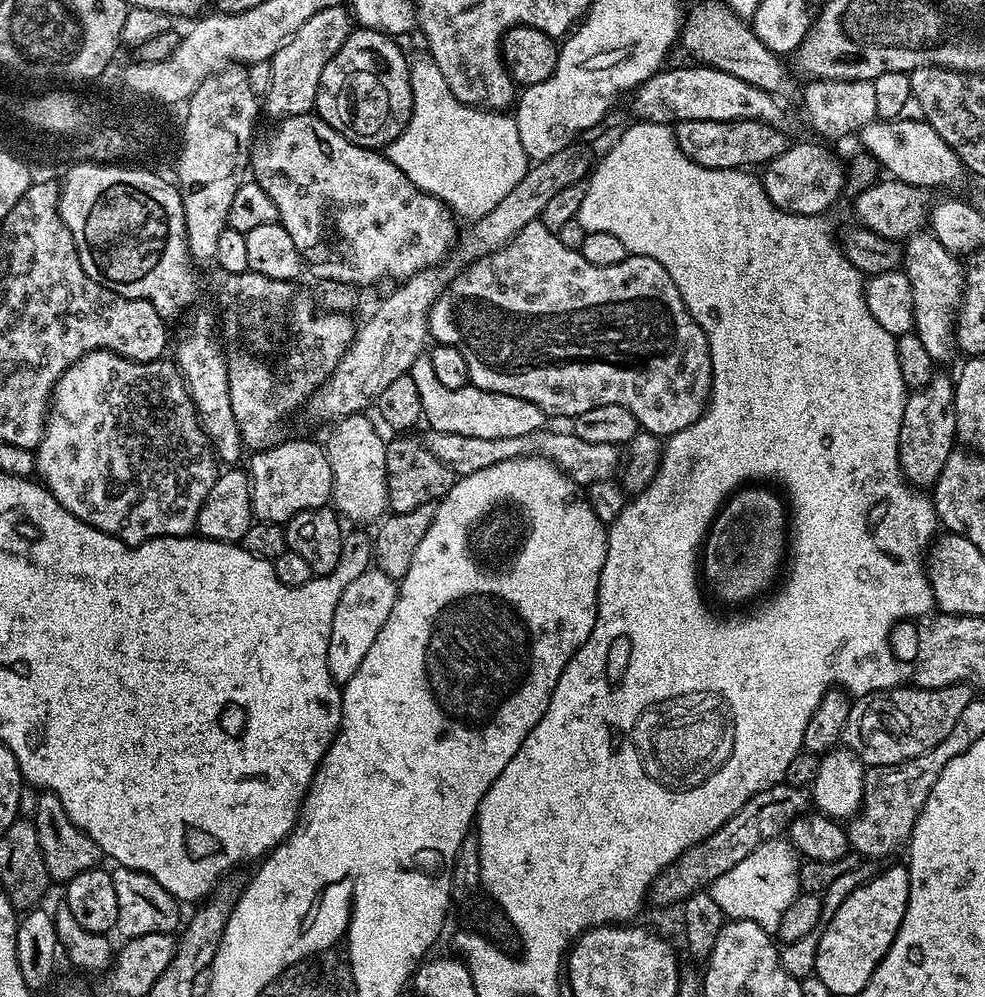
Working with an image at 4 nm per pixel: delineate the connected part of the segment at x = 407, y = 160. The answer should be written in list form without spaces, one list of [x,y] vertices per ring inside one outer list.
[[[421,54],[417,60],[410,64],[412,78],[412,117],[402,132],[389,144],[386,155],[418,190],[438,198],[452,209],[457,217],[465,216],[468,222],[481,220],[484,216],[484,114],[487,108],[481,108],[474,104],[463,104],[454,98],[450,86],[446,86],[446,78],[442,78],[442,70],[432,57]]]

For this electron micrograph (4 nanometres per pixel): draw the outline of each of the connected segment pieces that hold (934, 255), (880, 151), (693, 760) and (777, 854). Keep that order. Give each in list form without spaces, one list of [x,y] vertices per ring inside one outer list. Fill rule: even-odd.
[[[921,230],[913,236],[909,236],[906,241],[906,251],[904,253],[903,267],[908,274],[908,281],[912,287],[912,301],[914,302],[914,318],[916,326],[915,335],[922,338],[922,346],[930,350],[933,361],[948,360],[954,351],[954,317],[960,307],[961,296],[964,293],[965,265],[958,262],[957,257],[938,238],[932,235],[931,231]]]
[[[875,119],[872,123],[860,129],[858,139],[864,143],[863,151],[874,157],[881,169],[891,179],[901,180],[915,188],[931,190],[931,188],[944,188],[947,184],[956,184],[960,175],[965,175],[966,169],[958,154],[930,126],[928,121],[919,120],[882,120]]]
[[[692,688],[692,692],[676,692],[672,696],[660,696],[660,700],[648,700],[640,712],[636,712],[636,717],[632,720],[632,728],[626,729],[628,744],[632,744],[632,753],[636,755],[636,764],[640,764],[640,772],[644,772],[647,780],[652,780],[656,788],[664,788],[664,792],[676,792],[676,796],[682,795],[683,792],[696,792],[696,788],[704,788],[704,784],[709,784],[728,768],[732,756],[736,756],[736,707],[733,706],[732,700],[724,696],[724,692],[719,692],[717,688]]]
[[[777,838],[759,844],[749,856],[738,862],[738,866],[734,866],[734,870],[726,870],[724,876],[719,876],[710,885],[714,902],[718,902],[725,917],[765,926],[782,922],[782,914],[786,914],[786,906],[790,906],[788,888],[800,888],[798,874],[802,863],[799,855],[784,856],[784,848],[788,843],[787,839]],[[784,868],[788,868],[788,872],[784,872]]]

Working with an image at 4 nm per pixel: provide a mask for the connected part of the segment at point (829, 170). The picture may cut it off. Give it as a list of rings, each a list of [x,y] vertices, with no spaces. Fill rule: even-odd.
[[[793,143],[778,158],[763,165],[764,189],[783,212],[799,216],[824,216],[827,208],[846,192],[846,172],[820,144]]]

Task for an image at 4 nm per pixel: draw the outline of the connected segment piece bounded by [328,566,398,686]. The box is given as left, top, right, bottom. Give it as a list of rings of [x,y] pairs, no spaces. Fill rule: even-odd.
[[[370,566],[346,590],[342,590],[342,598],[338,598],[338,606],[334,610],[334,626],[330,630],[330,650],[328,665],[330,674],[336,683],[343,686],[358,674],[358,666],[362,666],[362,658],[374,646],[374,638],[378,638],[378,630],[386,626],[386,618],[390,618],[390,610],[394,610],[394,602],[398,595],[398,584],[382,571]]]

